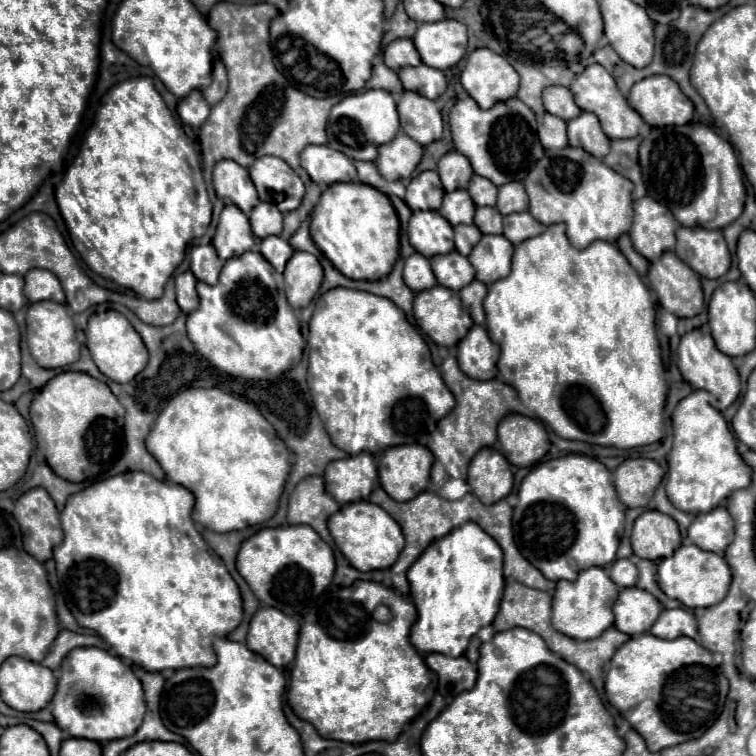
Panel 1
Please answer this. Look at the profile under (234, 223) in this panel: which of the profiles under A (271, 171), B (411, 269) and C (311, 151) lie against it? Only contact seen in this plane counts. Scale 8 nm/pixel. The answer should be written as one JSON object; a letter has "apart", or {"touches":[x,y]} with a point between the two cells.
{"A":"apart","B":"apart","C":"apart"}

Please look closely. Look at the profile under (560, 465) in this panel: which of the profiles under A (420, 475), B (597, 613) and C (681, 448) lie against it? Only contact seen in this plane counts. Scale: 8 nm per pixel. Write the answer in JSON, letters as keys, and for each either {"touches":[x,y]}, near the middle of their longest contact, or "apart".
{"A":"apart","B":{"touches":[581,572]},"C":"apart"}

